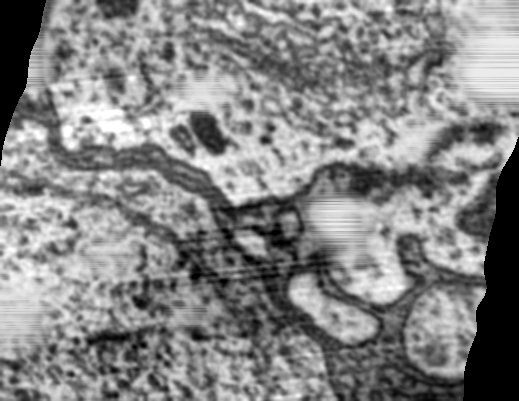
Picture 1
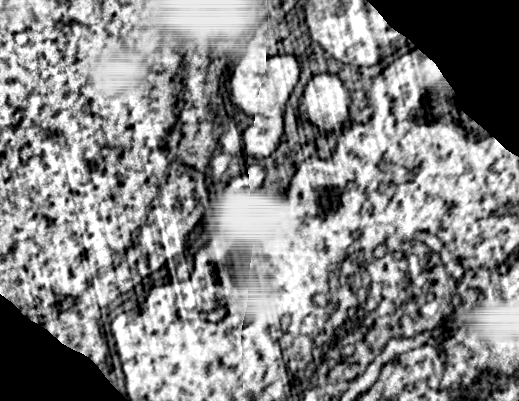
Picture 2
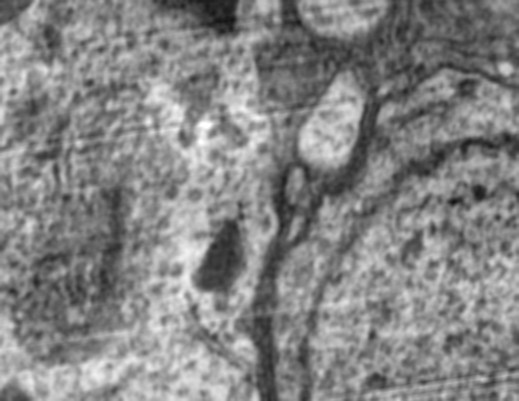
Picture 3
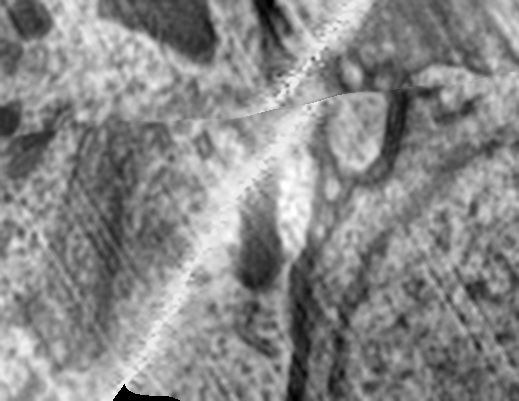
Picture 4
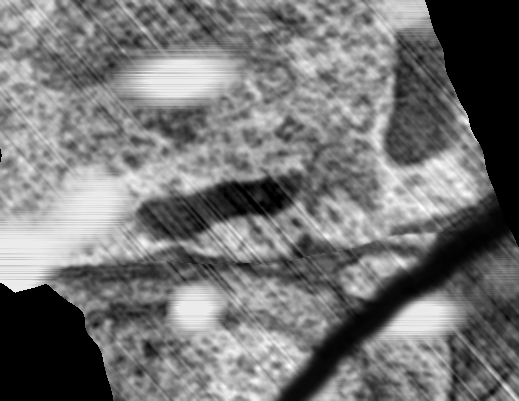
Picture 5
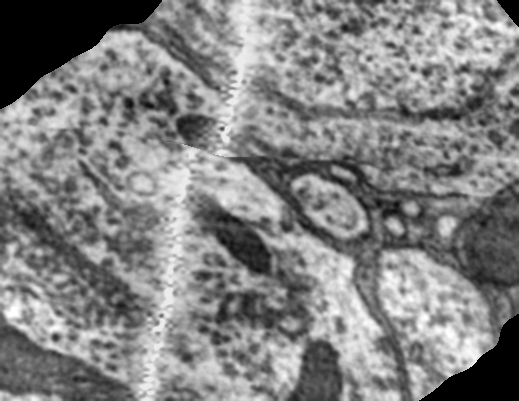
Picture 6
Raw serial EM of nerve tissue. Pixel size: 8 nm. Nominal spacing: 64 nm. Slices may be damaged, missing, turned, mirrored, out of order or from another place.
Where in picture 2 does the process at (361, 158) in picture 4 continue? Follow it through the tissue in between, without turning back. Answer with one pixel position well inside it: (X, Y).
(274, 79)

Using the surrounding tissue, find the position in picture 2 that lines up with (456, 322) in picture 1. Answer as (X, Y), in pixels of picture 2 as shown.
(373, 19)

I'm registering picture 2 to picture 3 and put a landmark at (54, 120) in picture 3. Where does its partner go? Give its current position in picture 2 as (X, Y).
(460, 311)

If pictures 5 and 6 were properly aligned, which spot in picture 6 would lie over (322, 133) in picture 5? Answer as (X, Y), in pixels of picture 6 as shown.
(257, 320)

